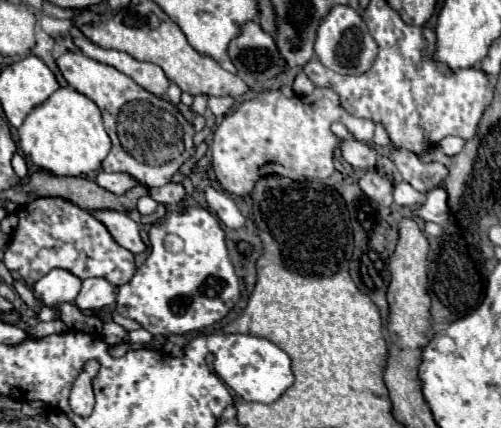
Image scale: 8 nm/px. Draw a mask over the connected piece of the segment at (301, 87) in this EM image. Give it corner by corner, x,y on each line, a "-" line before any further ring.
300,72
298,76
296,76
296,80
294,80
294,92
296,94
312,94
312,90
314,90
314,84
312,84
312,80
304,74
304,72

